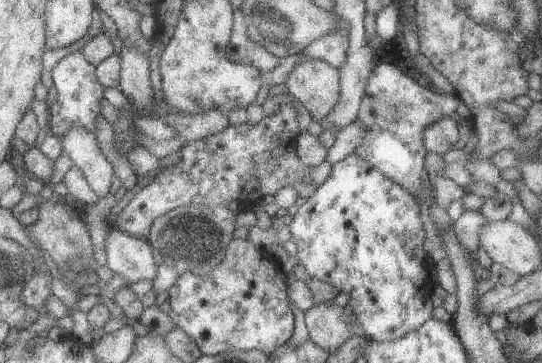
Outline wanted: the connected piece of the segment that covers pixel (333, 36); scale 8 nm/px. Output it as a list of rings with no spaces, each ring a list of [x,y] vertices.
[[[329,33],[310,42],[302,50],[305,59],[322,60],[338,69],[346,59],[348,38],[341,33]]]

